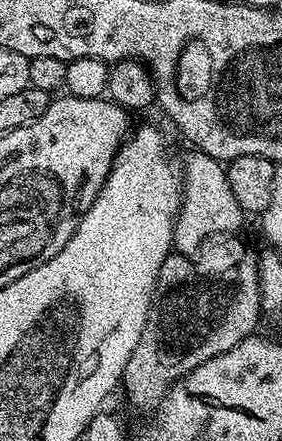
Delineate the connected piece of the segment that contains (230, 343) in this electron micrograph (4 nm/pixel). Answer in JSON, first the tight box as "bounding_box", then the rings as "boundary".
{"bounding_box":[123,235,263,412],"boundary":[[[211,235],[206,239],[205,244],[197,250],[197,254],[192,256],[191,263],[197,271],[177,271],[177,262],[179,262],[176,254],[170,253],[163,261],[163,269],[159,269],[159,277],[157,278],[157,288],[153,291],[153,303],[149,306],[147,313],[147,325],[143,329],[143,333],[139,337],[139,345],[135,345],[135,353],[131,357],[131,361],[127,361],[127,369],[123,376],[123,391],[125,387],[125,395],[129,398],[129,403],[133,407],[138,407],[141,411],[156,412],[161,406],[161,402],[165,400],[165,392],[182,379],[187,373],[191,373],[199,365],[203,365],[207,361],[211,361],[211,357],[219,357],[219,353],[227,353],[227,349],[235,349],[244,339],[249,338],[258,330],[257,322],[263,318],[261,309],[261,264],[259,262],[258,252],[252,251],[243,240],[237,239],[241,237],[230,237],[229,235]]]}

